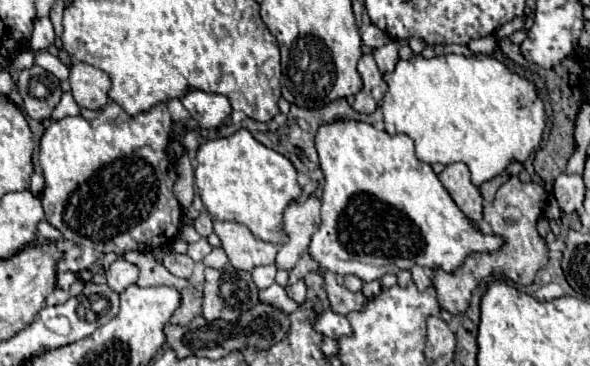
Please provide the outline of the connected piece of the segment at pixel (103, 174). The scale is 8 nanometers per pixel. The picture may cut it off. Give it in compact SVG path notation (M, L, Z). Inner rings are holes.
M110 102L98 118L90 122L82 116L66 116L44 130L38 162L46 184L40 200L44 202L46 222L60 230L62 240L42 240L42 244L52 242L62 252L62 258L56 262L58 272L78 272L82 268L90 268L108 252L122 256L128 250L162 248L178 234L182 208L172 192L176 166L166 154L170 128L172 118L166 104L156 104L148 112L130 116L118 104Z

